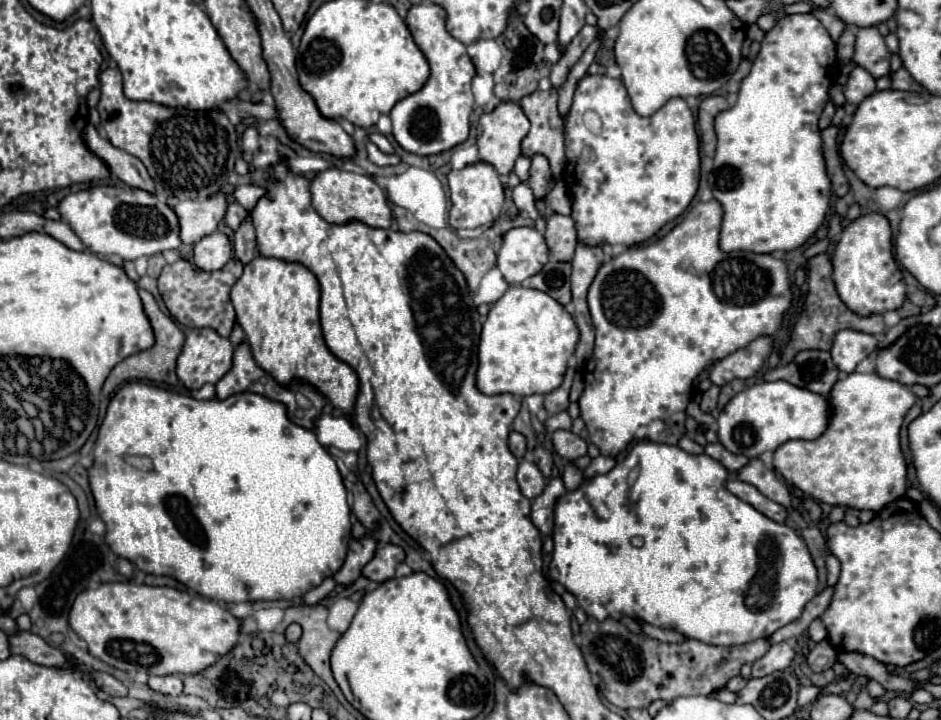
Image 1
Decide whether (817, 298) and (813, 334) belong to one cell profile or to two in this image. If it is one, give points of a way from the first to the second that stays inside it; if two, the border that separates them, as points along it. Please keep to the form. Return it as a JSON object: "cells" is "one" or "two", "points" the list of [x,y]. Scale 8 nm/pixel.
{"cells":"one","points":[[816,316]]}

